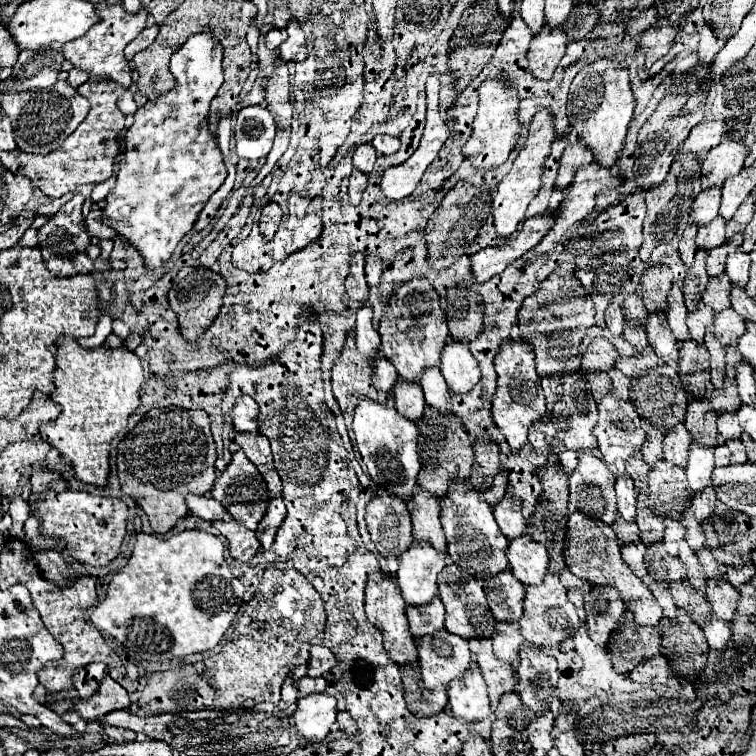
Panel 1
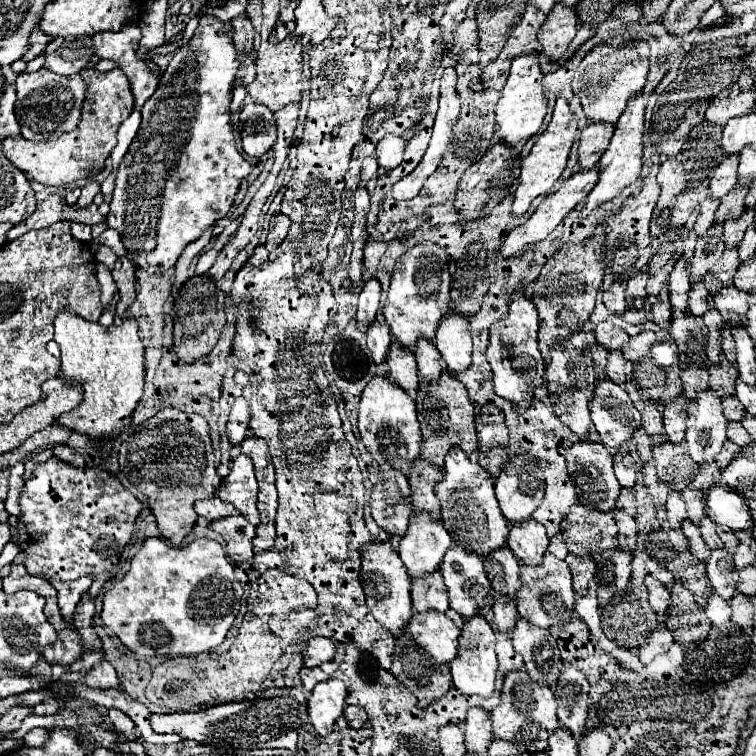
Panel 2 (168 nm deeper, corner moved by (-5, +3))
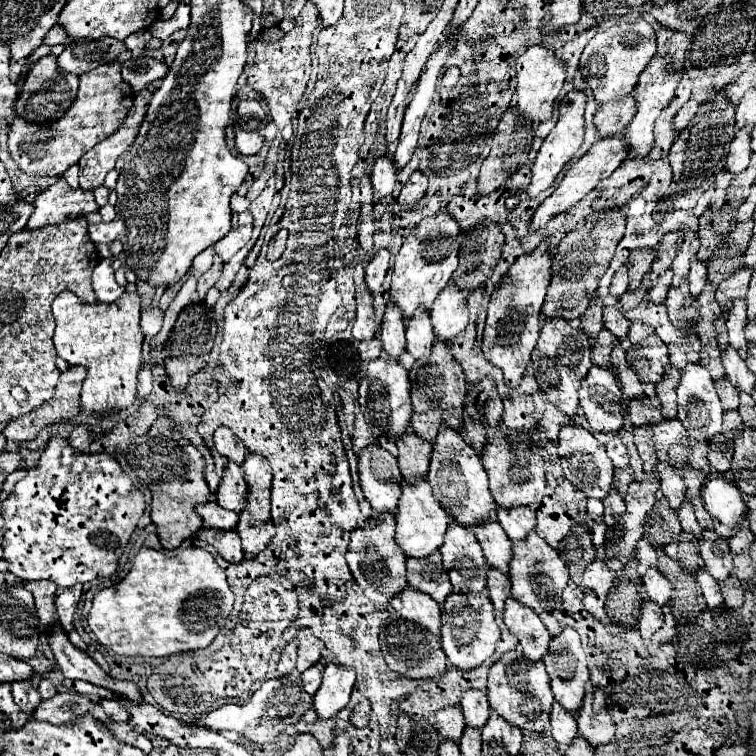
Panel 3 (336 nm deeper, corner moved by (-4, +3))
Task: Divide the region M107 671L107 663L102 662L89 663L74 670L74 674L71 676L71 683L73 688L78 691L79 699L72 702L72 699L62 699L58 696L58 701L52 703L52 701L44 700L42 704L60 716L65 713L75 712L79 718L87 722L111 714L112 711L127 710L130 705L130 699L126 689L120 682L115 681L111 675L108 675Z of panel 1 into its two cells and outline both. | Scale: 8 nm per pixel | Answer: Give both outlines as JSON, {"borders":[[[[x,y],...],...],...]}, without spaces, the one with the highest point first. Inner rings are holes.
{"borders":[[[[95,662],[84,665],[71,676],[73,688],[78,691],[79,699],[88,700],[99,688],[99,680],[108,671],[107,663]]],[[[103,675],[99,680],[99,688],[88,700],[65,699],[57,697],[58,701],[44,700],[42,704],[55,711],[58,715],[75,712],[83,721],[94,721],[116,710],[127,710],[130,705],[129,695],[120,682],[111,675]]]]}

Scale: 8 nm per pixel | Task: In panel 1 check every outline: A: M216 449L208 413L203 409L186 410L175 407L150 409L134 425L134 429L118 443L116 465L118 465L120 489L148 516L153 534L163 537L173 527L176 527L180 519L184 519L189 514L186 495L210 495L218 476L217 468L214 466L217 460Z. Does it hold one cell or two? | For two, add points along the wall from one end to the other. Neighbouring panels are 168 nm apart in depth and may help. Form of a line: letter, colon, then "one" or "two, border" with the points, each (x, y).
A: one

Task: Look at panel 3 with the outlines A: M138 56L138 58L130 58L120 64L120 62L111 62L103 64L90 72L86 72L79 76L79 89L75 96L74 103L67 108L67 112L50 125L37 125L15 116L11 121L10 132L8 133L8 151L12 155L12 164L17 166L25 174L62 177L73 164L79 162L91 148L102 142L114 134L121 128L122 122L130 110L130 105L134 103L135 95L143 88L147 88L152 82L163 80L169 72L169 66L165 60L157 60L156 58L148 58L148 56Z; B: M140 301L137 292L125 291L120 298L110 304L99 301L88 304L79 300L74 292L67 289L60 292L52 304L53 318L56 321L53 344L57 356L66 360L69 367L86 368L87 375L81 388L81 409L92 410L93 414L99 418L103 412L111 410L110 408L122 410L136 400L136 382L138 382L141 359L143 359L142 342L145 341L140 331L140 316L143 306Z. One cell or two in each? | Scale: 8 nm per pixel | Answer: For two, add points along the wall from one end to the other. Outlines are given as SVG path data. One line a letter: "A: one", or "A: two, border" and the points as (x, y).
A: two, border (122, 64), (120, 70), (121, 78), (133, 91), (134, 95)
B: one

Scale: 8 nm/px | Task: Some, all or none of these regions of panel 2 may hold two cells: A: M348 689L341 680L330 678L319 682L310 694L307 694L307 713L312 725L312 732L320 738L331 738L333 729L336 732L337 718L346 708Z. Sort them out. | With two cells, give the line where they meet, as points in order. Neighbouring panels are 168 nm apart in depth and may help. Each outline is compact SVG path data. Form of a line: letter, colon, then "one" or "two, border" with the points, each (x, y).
A: one

